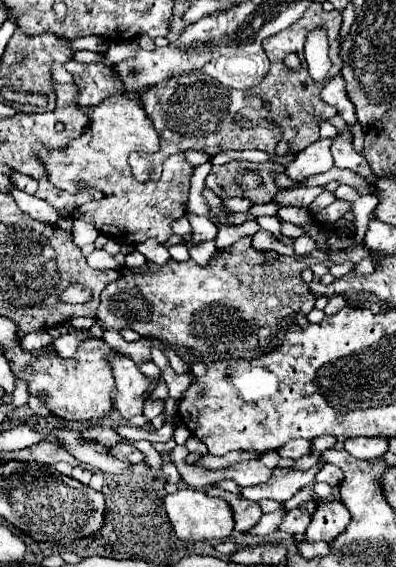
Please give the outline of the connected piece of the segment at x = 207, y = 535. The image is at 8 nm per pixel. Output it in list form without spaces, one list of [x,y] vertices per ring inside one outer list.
[[[182,488],[176,494],[166,494],[164,508],[170,518],[170,524],[180,540],[196,542],[196,540],[212,540],[212,538],[228,538],[234,530],[234,518],[230,506],[222,498],[210,498],[202,490]]]

